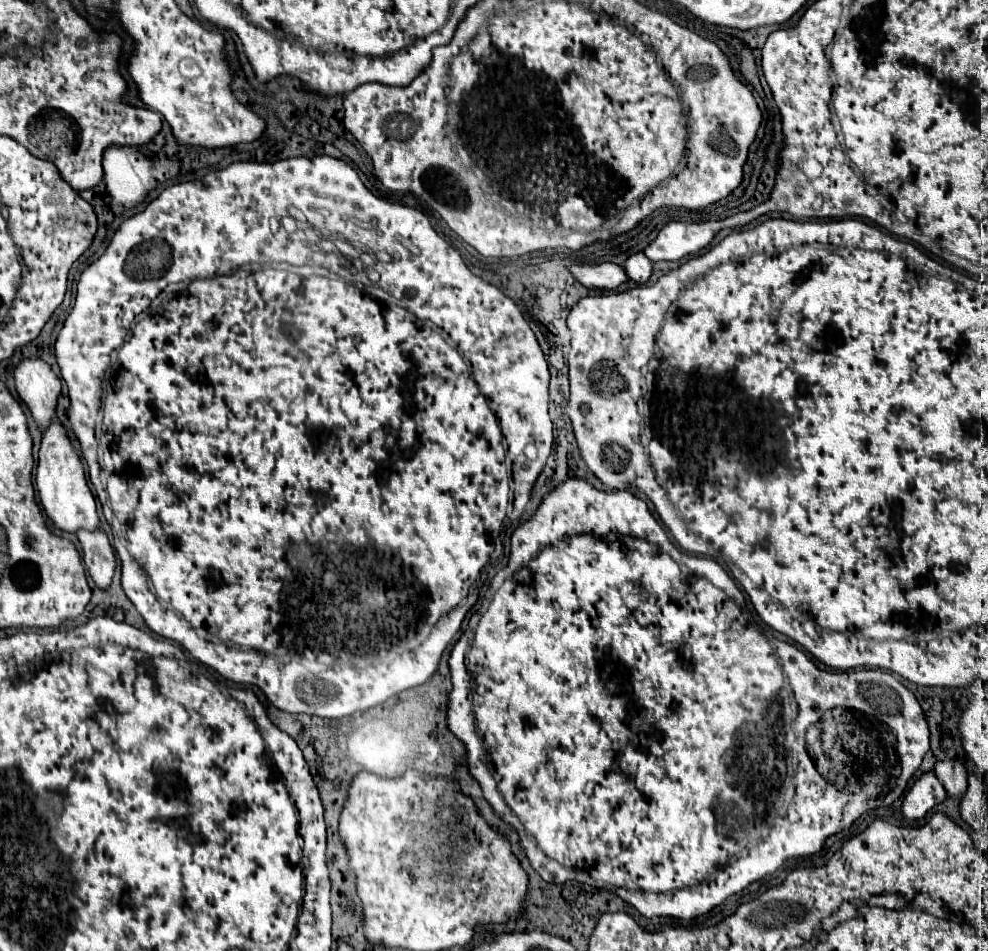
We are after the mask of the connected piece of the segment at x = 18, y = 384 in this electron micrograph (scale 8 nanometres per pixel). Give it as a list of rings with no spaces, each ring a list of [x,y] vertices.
[[[25,359],[15,369],[15,389],[27,405],[39,431],[45,431],[55,419],[57,399],[61,395],[61,381],[51,367],[41,359]]]

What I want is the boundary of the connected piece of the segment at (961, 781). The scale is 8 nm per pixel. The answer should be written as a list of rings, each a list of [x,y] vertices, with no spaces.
[[[941,761],[935,765],[935,775],[943,783],[949,797],[961,797],[967,789],[967,773],[959,761]]]

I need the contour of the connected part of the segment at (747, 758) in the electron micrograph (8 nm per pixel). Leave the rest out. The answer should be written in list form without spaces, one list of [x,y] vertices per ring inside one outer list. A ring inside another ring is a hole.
[[[571,477],[571,479],[565,479],[563,483],[559,483],[557,487],[553,487],[551,491],[549,491],[549,495],[545,495],[543,497],[543,501],[541,501],[541,505],[539,505],[539,509],[535,511],[535,515],[531,517],[531,519],[527,519],[527,521],[523,521],[515,531],[513,531],[513,535],[511,535],[511,555],[509,555],[509,563],[507,566],[501,569],[493,578],[493,589],[497,589],[499,587],[499,583],[503,583],[503,580],[506,580],[501,587],[499,587],[499,591],[495,593],[495,597],[491,599],[491,605],[487,607],[487,611],[481,615],[481,621],[479,621],[479,625],[477,625],[477,629],[475,629],[475,621],[471,621],[469,623],[469,631],[464,632],[457,643],[455,643],[455,647],[453,647],[453,651],[451,651],[451,657],[449,657],[449,671],[451,671],[451,683],[453,683],[453,689],[451,689],[451,693],[449,693],[449,703],[447,703],[447,729],[453,733],[453,737],[457,737],[461,743],[465,743],[465,749],[467,749],[467,765],[469,765],[469,773],[471,773],[471,777],[479,783],[479,787],[483,789],[483,797],[485,797],[485,801],[493,807],[493,811],[495,811],[495,815],[497,817],[501,817],[503,821],[507,821],[515,831],[517,831],[517,835],[519,835],[519,843],[521,843],[521,847],[523,847],[523,853],[525,853],[525,857],[529,859],[529,863],[531,863],[531,867],[547,881],[547,883],[555,883],[555,885],[561,885],[561,883],[567,883],[569,881],[569,875],[573,873],[573,869],[583,869],[583,871],[587,871],[595,881],[603,881],[603,883],[607,883],[607,885],[611,885],[611,887],[625,887],[625,889],[615,889],[615,893],[623,899],[623,901],[627,901],[629,905],[633,905],[643,917],[647,917],[647,919],[651,919],[651,917],[675,917],[675,919],[683,919],[683,921],[693,921],[693,919],[697,919],[697,917],[701,917],[701,915],[705,915],[705,913],[709,913],[711,909],[715,909],[717,905],[721,905],[729,895],[735,895],[735,893],[739,893],[739,891],[743,891],[747,885],[751,885],[753,881],[757,881],[757,879],[763,879],[763,877],[767,877],[767,875],[771,875],[771,873],[775,873],[787,859],[793,859],[793,857],[807,857],[807,855],[815,855],[815,853],[819,853],[821,849],[823,849],[823,845],[825,845],[825,839],[827,837],[831,837],[831,835],[835,835],[835,833],[839,833],[841,829],[845,829],[845,827],[849,827],[859,815],[863,815],[865,811],[869,811],[869,809],[874,809],[879,807],[888,807],[898,799],[905,791],[905,787],[907,787],[907,779],[911,779],[913,777],[913,773],[919,769],[919,765],[921,765],[921,761],[923,761],[923,757],[925,757],[925,753],[929,751],[929,729],[927,729],[927,721],[925,721],[925,713],[923,713],[923,709],[921,709],[921,705],[917,703],[917,699],[915,699],[915,695],[907,689],[907,687],[903,687],[891,673],[887,673],[887,671],[879,671],[879,669],[851,669],[851,671],[823,671],[823,669],[819,669],[803,651],[799,651],[797,647],[793,647],[791,645],[791,637],[787,637],[785,633],[779,633],[779,631],[775,631],[773,627],[759,627],[759,623],[755,621],[755,615],[748,611],[746,605],[746,599],[744,597],[743,592],[737,587],[736,583],[732,578],[730,578],[728,573],[711,558],[708,557],[699,557],[699,556],[690,556],[685,553],[681,553],[681,549],[677,549],[671,543],[671,539],[667,537],[667,533],[665,533],[665,529],[657,523],[657,519],[651,515],[651,511],[647,509],[647,505],[645,505],[645,501],[643,499],[639,499],[639,497],[635,497],[633,493],[629,493],[629,491],[599,491],[599,489],[595,489],[591,483],[587,483],[587,481],[583,481],[583,479],[577,479],[577,477]],[[798,705],[799,711],[801,711],[801,715],[803,715],[803,720],[800,722],[794,722],[795,718],[798,717]],[[487,751],[489,751],[489,755],[491,755],[491,759],[493,759],[493,765],[495,765],[495,771],[493,771],[493,779],[495,779],[495,783],[497,783],[497,787],[495,785],[491,785],[491,773],[489,773],[489,755],[487,755]],[[735,751],[737,751],[737,763],[741,761],[743,765],[741,765],[741,787],[739,787],[739,771],[735,771]],[[873,785],[875,787],[883,787],[883,793],[878,796],[878,799],[870,798],[867,793],[863,793],[863,791],[859,791],[859,795],[853,795],[853,793],[841,793],[841,791],[837,791],[835,787],[849,787],[849,791],[859,791],[859,789],[863,789],[863,787],[867,787],[867,789],[873,789]],[[503,799],[505,799],[505,803],[509,805],[509,809],[519,817],[519,821],[525,825],[525,831],[527,831],[527,835],[531,835],[531,837],[527,837],[525,835],[525,831],[523,831],[523,827],[519,825],[519,821],[513,817],[513,813],[507,809],[507,805],[503,803]],[[779,810],[787,810],[787,815],[785,817],[779,817],[777,819],[777,829],[773,829],[765,839],[760,839],[761,831],[763,831],[763,827],[765,827],[765,823],[767,823],[767,827],[771,827],[773,825],[773,819],[777,817],[777,811]],[[739,839],[744,839],[744,849],[745,847],[754,846],[749,853],[747,853],[747,857],[743,857],[743,859],[735,859],[737,855],[740,855],[741,849],[743,849],[743,845],[739,846]],[[539,849],[547,855],[547,857],[551,857],[553,861],[557,861],[557,863],[561,863],[561,867],[557,865],[557,863],[553,863],[551,859],[547,859],[547,857],[543,857],[543,853],[539,851]],[[717,873],[717,881],[715,883],[703,883],[705,879],[709,879],[709,877],[713,877]]]

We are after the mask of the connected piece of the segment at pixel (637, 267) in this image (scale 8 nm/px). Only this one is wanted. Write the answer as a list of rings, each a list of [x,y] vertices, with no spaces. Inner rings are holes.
[[[635,253],[627,259],[625,271],[627,271],[629,279],[633,279],[635,283],[647,283],[653,267],[649,267],[649,259],[643,253]]]

